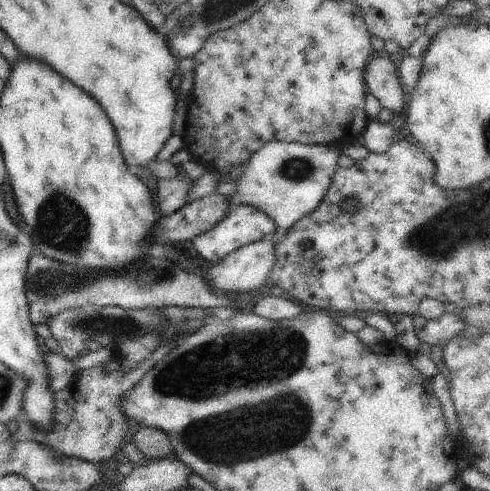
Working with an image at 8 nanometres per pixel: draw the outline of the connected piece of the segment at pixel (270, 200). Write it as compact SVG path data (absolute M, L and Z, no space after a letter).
M296 141L267 142L248 160L241 177L237 180L237 193L227 196L232 208L238 203L255 206L275 220L276 232L271 238L276 244L282 243L290 232L290 227L302 218L312 218L318 212L332 185L338 167L338 158L343 156L336 146L310 145Z

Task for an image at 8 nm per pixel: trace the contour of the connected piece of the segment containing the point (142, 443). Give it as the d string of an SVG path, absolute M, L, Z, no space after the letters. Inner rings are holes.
M142 427L133 435L132 440L135 447L151 461L173 457L170 437L156 427Z

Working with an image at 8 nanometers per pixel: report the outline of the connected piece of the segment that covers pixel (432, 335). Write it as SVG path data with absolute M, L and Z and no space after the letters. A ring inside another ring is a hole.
M448 313L435 320L425 320L422 316L412 317L416 338L421 347L428 349L434 344L448 344L454 336L460 335L462 330L467 329L462 314Z

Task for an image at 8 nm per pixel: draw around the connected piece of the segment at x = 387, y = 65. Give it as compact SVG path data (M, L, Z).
M384 52L375 54L369 62L366 66L366 85L369 94L378 99L382 109L400 114L404 106L407 106L408 96L400 84L398 68Z

